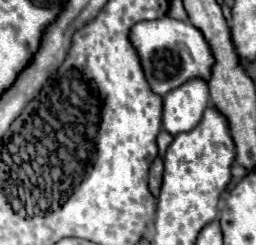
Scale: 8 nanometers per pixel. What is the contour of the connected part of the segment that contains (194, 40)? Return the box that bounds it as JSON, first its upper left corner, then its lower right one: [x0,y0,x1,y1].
[132,16,216,96]

